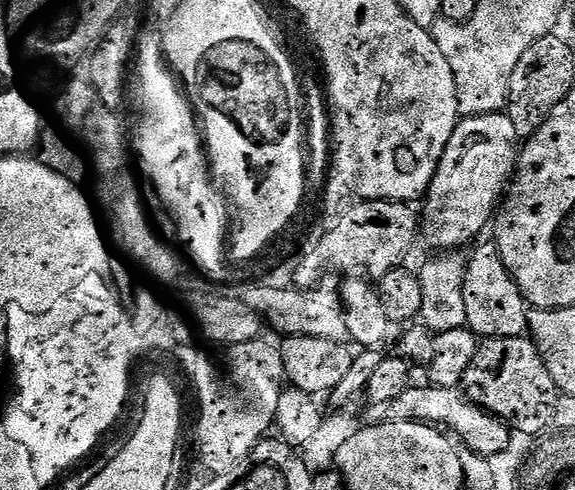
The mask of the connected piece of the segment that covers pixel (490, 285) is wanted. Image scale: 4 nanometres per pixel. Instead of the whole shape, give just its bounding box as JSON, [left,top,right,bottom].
[462,242,529,338]

